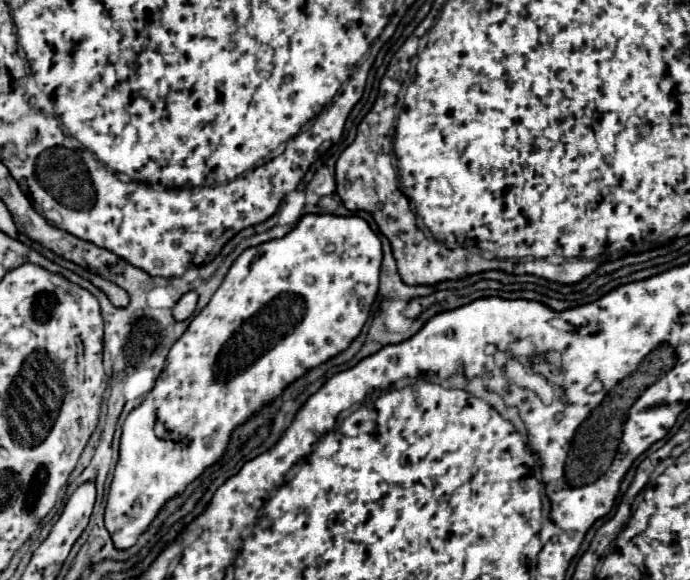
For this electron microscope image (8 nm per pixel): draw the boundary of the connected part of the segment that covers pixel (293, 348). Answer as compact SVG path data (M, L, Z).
M305 214L287 236L283 236L279 240L269 240L269 242L259 244L259 246L253 246L253 248L247 248L233 262L233 266L229 268L223 284L213 294L213 298L209 300L209 304L203 308L203 312L199 312L191 320L191 324L185 330L185 334L169 350L167 364L163 368L163 372L159 374L155 388L147 394L147 398L123 422L119 462L117 462L111 488L109 488L107 514L105 514L105 528L111 532L111 538L113 538L113 542L115 542L115 546L119 550L127 550L129 546L133 546L135 540L147 530L147 526L151 524L151 520L157 516L157 512L161 510L161 506L165 504L165 500L169 500L169 498L177 496L179 492L183 492L189 482L193 482L207 466L211 466L213 462L217 462L223 456L225 446L229 442L229 436L231 436L233 428L237 428L239 424L243 424L253 412L261 410L263 404L267 404L273 398L277 398L287 384L291 384L293 380L297 380L299 376L303 376L309 368L319 366L321 362L329 360L331 356L343 352L353 342L353 338L361 332L363 324L369 318L369 310L371 310L371 304L375 300L377 286L379 286L381 260L383 260L381 242L379 242L377 234L369 228L369 224L363 218L357 218L357 216L331 216L331 214Z

